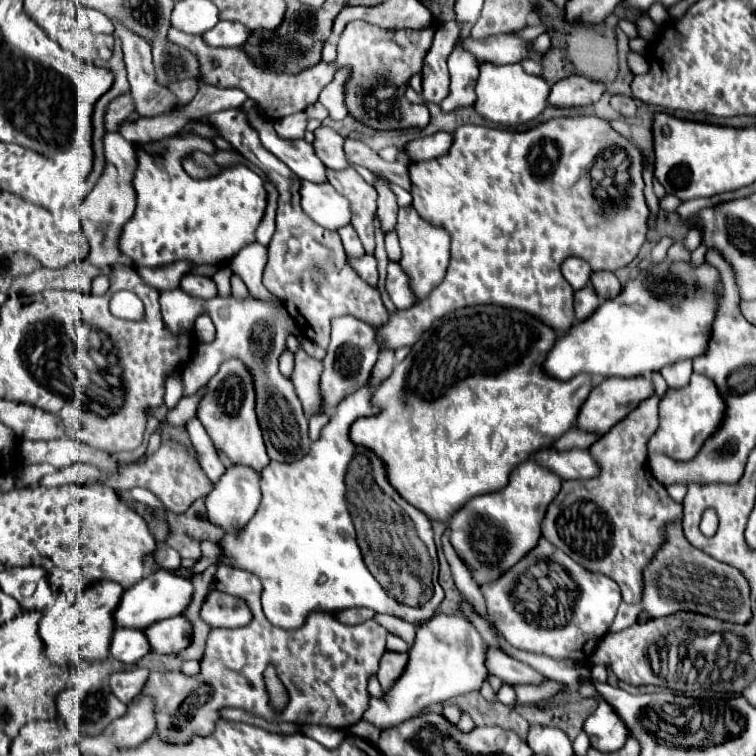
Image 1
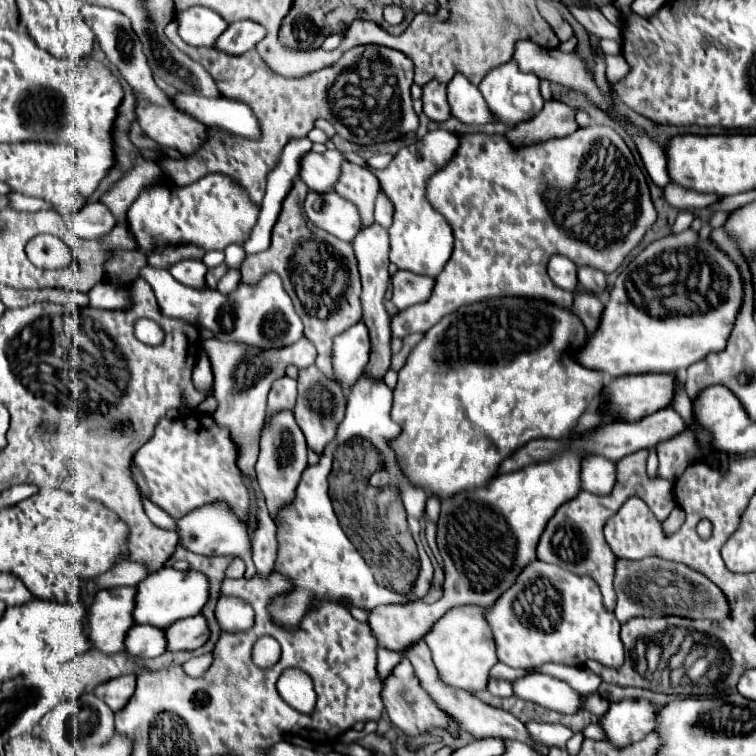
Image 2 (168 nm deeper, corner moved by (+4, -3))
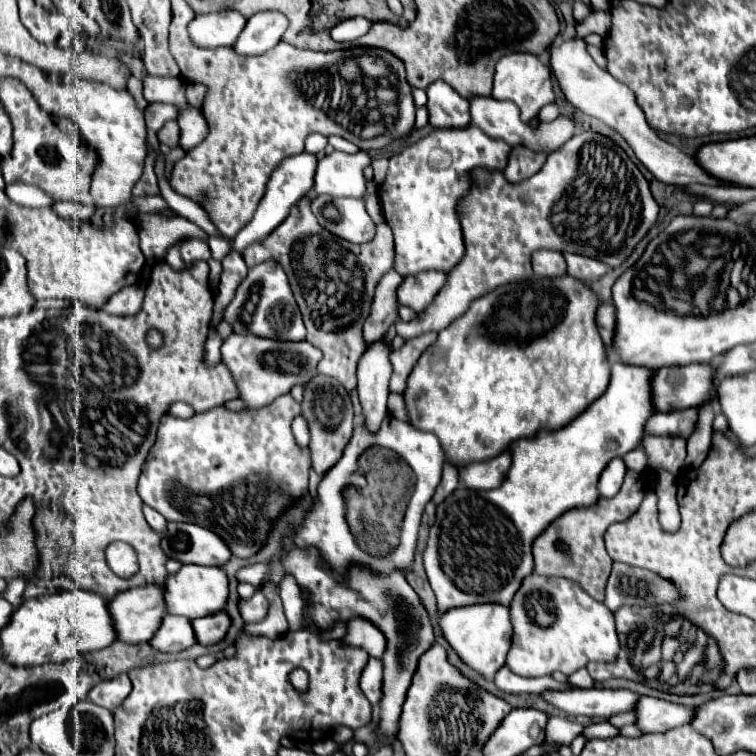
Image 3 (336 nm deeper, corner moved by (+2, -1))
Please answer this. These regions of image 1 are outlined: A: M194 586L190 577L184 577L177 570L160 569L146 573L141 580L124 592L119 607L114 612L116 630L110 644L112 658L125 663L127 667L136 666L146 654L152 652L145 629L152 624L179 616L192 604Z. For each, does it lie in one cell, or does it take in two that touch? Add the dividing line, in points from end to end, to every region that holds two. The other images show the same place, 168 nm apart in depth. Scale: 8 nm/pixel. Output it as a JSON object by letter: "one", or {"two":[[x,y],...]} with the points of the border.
{"A":{"two":[[116,627],[140,627],[144,629]]}}

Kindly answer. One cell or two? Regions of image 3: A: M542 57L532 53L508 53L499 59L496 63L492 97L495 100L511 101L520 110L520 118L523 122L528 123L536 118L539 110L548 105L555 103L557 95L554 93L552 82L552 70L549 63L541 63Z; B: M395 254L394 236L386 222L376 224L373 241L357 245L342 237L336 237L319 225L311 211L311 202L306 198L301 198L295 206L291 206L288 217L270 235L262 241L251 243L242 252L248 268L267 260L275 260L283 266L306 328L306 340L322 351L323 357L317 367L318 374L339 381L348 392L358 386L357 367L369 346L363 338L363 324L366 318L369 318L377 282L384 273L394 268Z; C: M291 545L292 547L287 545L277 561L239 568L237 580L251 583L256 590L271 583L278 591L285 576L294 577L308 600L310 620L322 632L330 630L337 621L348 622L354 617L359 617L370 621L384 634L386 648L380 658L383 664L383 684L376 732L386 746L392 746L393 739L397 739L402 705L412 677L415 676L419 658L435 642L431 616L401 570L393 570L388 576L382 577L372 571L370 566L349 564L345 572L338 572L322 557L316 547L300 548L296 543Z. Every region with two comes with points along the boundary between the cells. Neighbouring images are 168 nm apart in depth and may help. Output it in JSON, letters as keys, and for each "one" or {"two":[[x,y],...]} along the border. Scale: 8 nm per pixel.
{"A":"one","B":"one","C":"one"}

